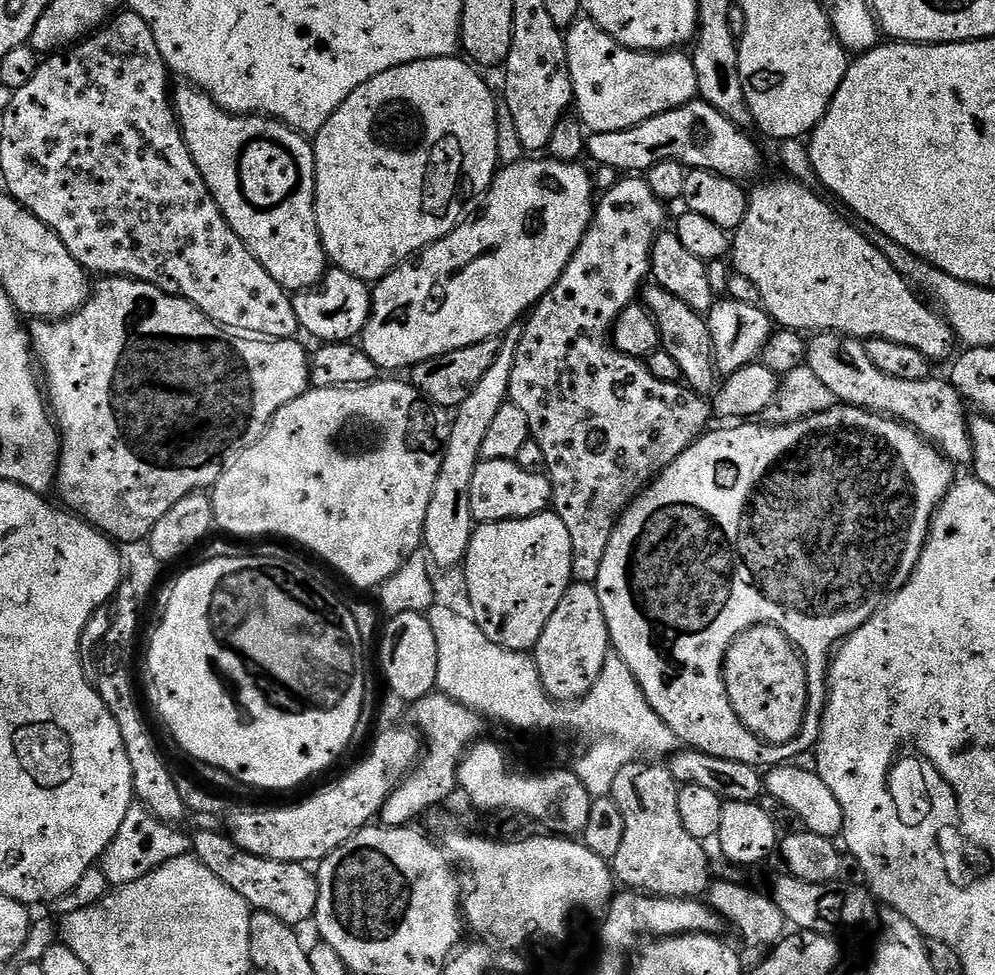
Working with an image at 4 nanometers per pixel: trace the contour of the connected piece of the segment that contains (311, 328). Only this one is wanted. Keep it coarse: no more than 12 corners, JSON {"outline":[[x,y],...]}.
{"outline":[[332,266],[292,296],[300,332],[320,344],[363,333],[372,288]]}

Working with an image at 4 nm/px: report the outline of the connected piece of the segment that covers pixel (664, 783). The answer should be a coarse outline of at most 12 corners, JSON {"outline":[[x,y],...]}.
{"outline":[[637,762],[611,797],[626,834],[610,867],[625,889],[679,900],[710,883],[676,779]]}

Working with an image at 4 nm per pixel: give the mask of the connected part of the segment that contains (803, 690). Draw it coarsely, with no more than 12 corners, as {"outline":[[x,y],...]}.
{"outline":[[782,630],[728,648],[734,714],[765,744],[804,728],[806,666]]}

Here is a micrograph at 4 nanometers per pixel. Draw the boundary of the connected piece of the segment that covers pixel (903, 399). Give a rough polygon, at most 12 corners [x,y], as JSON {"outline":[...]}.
{"outline":[[807,341],[839,403],[899,420],[971,465],[966,401],[947,379],[906,382],[861,341]]}

